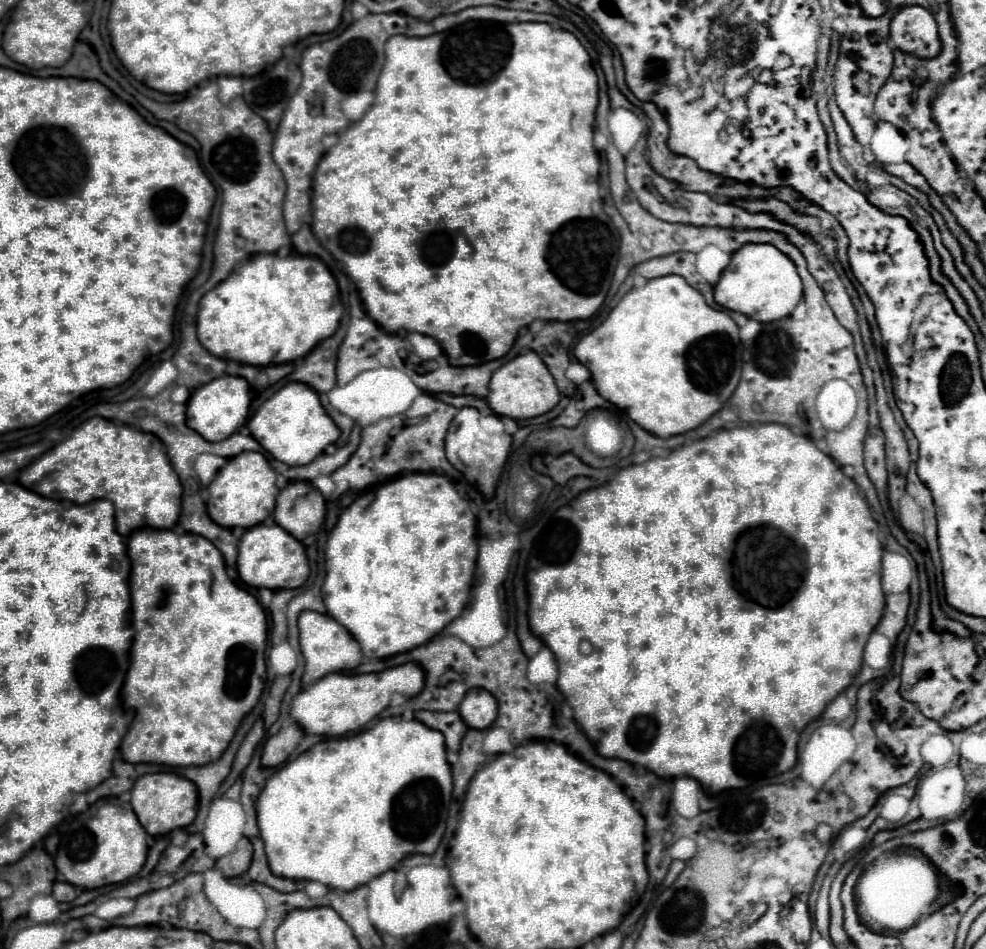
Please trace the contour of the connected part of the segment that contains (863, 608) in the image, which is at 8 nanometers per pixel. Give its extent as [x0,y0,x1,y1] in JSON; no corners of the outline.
[528,424,886,794]

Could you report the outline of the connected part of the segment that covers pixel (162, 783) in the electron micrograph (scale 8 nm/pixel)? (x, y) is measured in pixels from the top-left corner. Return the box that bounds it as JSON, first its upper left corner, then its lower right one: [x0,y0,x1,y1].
[130,772,198,836]

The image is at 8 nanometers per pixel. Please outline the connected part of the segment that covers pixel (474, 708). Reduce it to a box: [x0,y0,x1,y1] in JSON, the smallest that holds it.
[458,688,498,730]

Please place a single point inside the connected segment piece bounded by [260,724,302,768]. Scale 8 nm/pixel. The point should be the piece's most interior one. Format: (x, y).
(277, 749)

